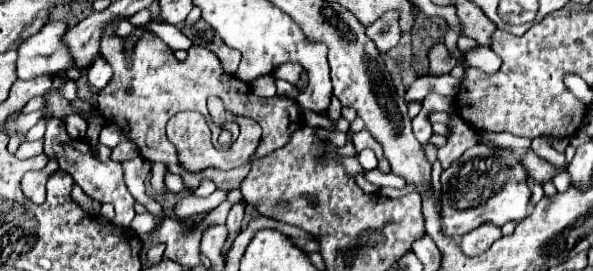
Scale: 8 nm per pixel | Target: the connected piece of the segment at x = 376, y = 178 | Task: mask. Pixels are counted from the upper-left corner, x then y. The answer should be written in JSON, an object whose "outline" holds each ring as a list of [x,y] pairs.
{"outline":[[[374,168],[374,170],[366,172],[366,174],[364,174],[364,178],[366,178],[368,182],[376,184],[376,186],[397,185],[399,189],[402,189],[406,184],[406,182],[404,182],[404,178],[394,176],[392,172],[390,172],[390,174],[384,174],[384,172],[380,172],[378,168]]]}

